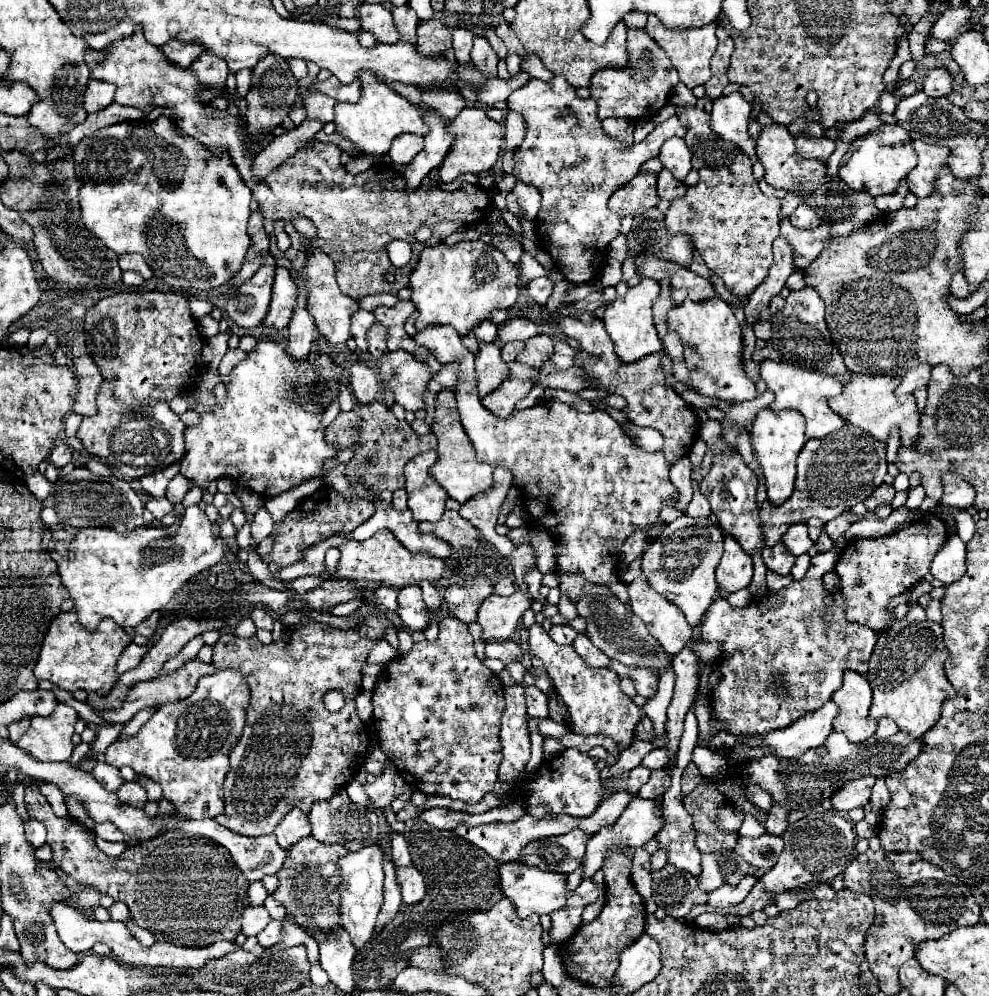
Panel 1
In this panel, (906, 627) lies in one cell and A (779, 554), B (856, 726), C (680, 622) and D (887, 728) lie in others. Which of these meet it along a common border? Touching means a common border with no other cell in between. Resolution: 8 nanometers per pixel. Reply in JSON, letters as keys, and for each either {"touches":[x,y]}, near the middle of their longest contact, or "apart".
{"A":"apart","B":{"touches":[871,699]},"C":"apart","D":{"touches":[890,719]}}

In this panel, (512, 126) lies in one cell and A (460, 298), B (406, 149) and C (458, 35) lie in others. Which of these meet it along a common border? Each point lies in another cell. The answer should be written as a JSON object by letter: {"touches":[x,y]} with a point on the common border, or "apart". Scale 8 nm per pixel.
{"A":"apart","B":"apart","C":"apart"}

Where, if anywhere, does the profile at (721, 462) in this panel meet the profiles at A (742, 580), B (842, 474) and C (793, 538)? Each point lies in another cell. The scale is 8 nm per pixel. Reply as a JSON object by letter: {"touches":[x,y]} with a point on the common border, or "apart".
{"A":{"touches":[738,543]},"B":{"touches":[761,527]},"C":"apart"}

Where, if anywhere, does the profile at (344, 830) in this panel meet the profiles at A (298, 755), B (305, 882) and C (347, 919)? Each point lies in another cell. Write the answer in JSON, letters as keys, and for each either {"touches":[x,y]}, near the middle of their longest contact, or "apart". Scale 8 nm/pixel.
{"A":{"touches":[324,799]},"B":{"touches":[326,843]},"C":{"touches":[371,844]}}

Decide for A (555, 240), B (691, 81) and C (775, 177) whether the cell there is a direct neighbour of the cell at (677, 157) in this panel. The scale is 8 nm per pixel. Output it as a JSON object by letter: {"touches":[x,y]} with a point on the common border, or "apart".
{"A":{"touches":[665,141]},"B":"apart","C":"apart"}

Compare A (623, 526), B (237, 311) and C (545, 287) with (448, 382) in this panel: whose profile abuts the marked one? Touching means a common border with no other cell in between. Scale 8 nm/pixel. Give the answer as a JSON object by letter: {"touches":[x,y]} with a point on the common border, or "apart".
{"A":{"touches":[457,372]},"B":"apart","C":"apart"}

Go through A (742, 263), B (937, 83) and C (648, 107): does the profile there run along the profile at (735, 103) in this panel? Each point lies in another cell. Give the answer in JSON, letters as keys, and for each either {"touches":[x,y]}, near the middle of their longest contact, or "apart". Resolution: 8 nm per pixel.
{"A":{"touches":[745,153]},"B":"apart","C":"apart"}

